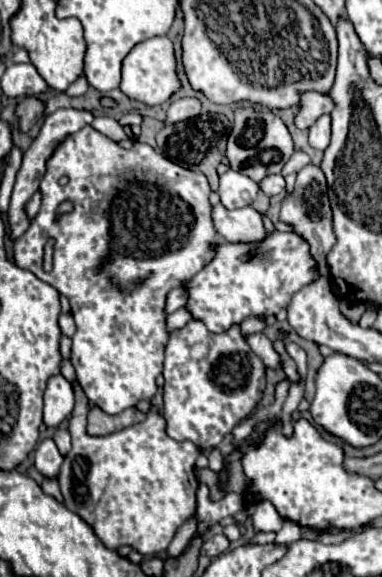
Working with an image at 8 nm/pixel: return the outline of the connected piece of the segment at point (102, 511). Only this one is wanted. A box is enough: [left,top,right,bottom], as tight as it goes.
[58,385,198,555]

